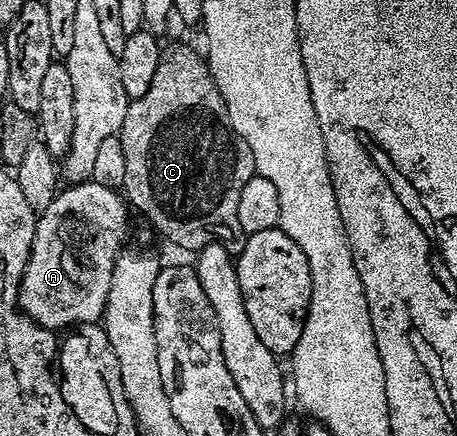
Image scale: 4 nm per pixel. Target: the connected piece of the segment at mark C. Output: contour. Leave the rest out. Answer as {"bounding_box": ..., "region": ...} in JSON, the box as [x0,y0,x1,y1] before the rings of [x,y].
{"bounding_box":[120,44,255,254],"region":[[[170,44],[161,49],[156,72],[148,90],[126,105],[120,139],[124,146],[124,196],[129,207],[150,219],[150,224],[178,248],[197,254],[209,244],[223,244],[231,254],[242,251],[247,233],[240,226],[236,209],[240,190],[255,176],[248,142],[232,130],[228,110],[210,73],[206,57],[190,44]]]}

